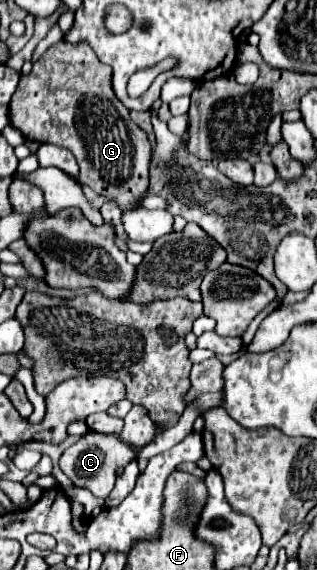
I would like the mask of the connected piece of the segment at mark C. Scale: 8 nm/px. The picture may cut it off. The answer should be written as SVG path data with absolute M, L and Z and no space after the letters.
M88 431L84 433L72 447L68 447L60 457L60 469L68 475L68 479L80 487L88 487L96 497L106 499L114 487L116 481L116 469L124 467L130 459L134 459L136 453L132 445L124 443L118 435L112 433L98 433Z

